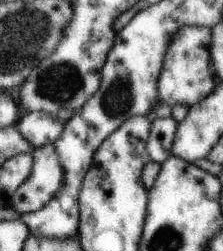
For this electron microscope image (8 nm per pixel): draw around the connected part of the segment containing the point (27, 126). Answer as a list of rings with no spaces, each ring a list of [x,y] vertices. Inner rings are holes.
[[[29,112],[18,120],[16,127],[34,149],[49,143],[54,144],[62,135],[65,123],[57,120],[52,114]]]

